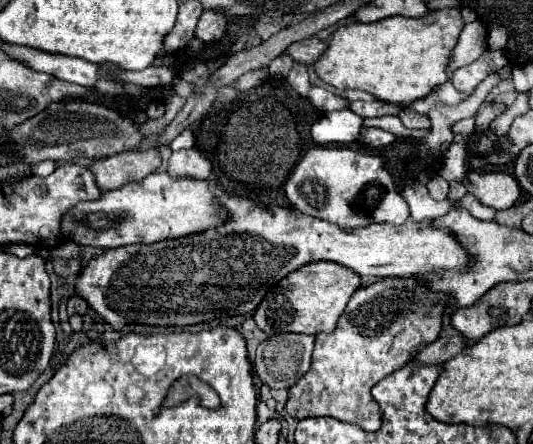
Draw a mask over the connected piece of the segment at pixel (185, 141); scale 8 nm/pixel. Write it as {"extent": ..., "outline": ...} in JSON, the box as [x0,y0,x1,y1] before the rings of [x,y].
{"extent":[171,129,195,151],"outline":[[[185,129],[179,137],[175,137],[173,139],[173,143],[171,143],[171,149],[173,151],[179,151],[179,149],[191,149],[195,142],[194,134],[189,129]]]}

